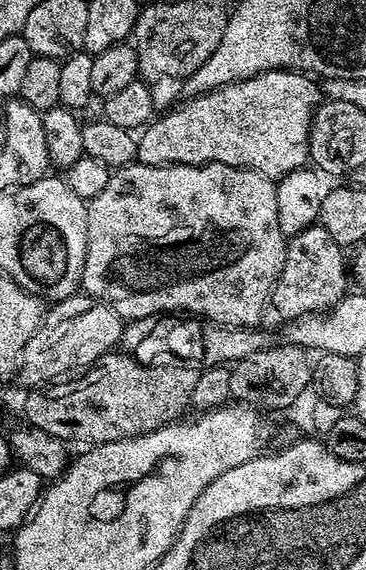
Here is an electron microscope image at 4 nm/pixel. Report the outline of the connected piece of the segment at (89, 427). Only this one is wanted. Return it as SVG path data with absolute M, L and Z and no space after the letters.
M108 352L94 363L95 374L86 378L82 373L70 380L59 380L46 388L35 388L23 402L26 420L32 427L43 429L49 436L83 444L115 442L119 438L136 438L153 432L162 426L170 426L184 417L187 405L192 405L193 392L197 388L200 371L191 364L173 366L146 366L126 352Z

